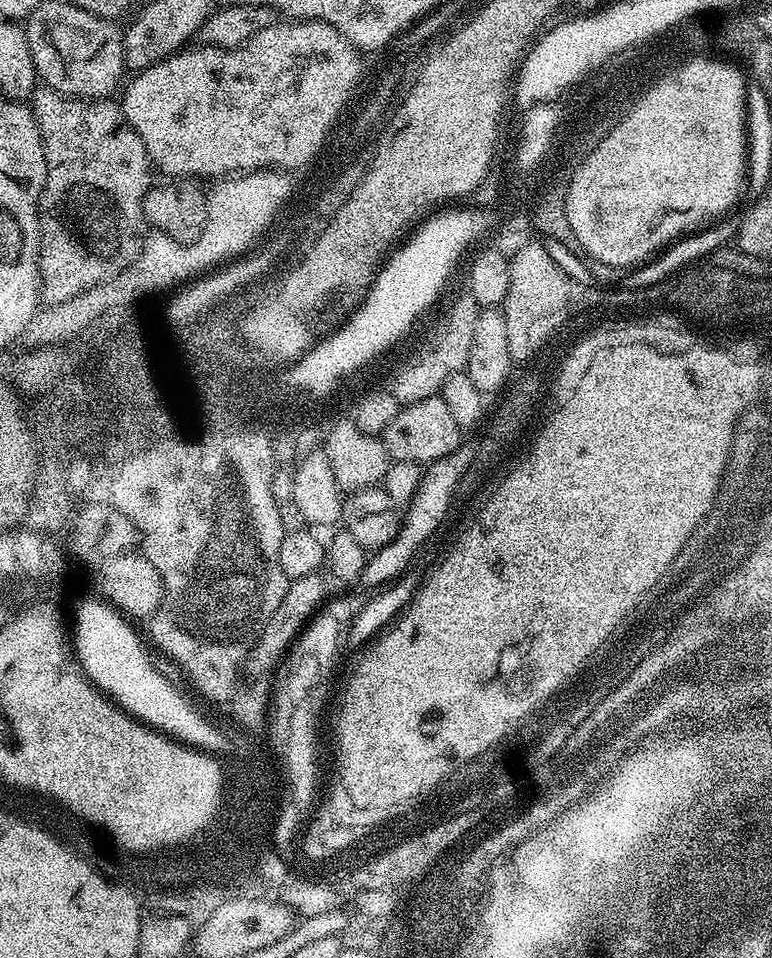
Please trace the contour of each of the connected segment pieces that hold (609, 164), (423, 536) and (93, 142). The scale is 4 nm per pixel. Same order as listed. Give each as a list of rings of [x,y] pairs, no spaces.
[[[692,62],[690,66],[682,69],[680,76],[672,72],[670,78],[666,78],[666,83],[657,86],[656,92],[648,95],[648,100],[644,100],[639,107],[630,110],[628,116],[617,122],[614,128],[606,134],[606,138],[603,138],[597,148],[589,153],[576,168],[572,180],[568,184],[568,193],[565,198],[564,209],[566,218],[570,222],[570,230],[574,230],[581,248],[588,249],[589,257],[595,258],[603,264],[632,266],[637,263],[636,256],[651,257],[653,255],[652,248],[659,249],[661,247],[660,240],[664,240],[663,242],[675,241],[689,230],[695,229],[713,218],[723,217],[727,213],[724,211],[740,196],[740,183],[743,185],[746,180],[745,87],[746,82],[737,77],[732,68],[725,68],[719,62],[710,64]]]
[[[464,442],[455,452],[443,456],[440,460],[435,460],[433,464],[424,468],[424,477],[414,498],[408,503],[408,507],[403,513],[400,529],[396,531],[396,536],[390,543],[369,555],[368,564],[362,570],[358,581],[359,587],[371,590],[376,586],[388,586],[407,572],[413,563],[411,560],[415,558],[416,551],[439,530],[440,523],[443,522],[444,515],[447,514],[448,507],[452,504],[452,498],[454,499],[457,495],[461,478],[470,469],[470,464],[474,462],[475,452],[475,443]]]
[[[47,86],[37,87],[30,96],[46,158],[46,182],[39,206],[40,299],[48,306],[70,302],[70,298],[98,286],[98,282],[122,274],[144,249],[144,199],[154,184],[154,165],[142,138],[126,122],[123,107],[114,101],[63,96]]]

